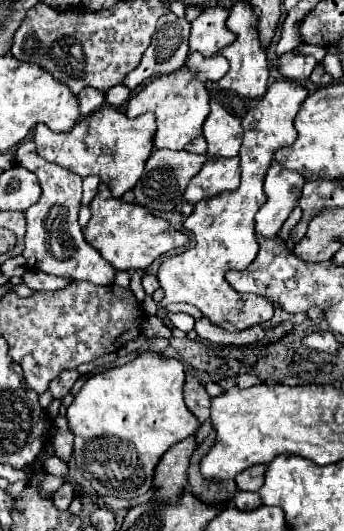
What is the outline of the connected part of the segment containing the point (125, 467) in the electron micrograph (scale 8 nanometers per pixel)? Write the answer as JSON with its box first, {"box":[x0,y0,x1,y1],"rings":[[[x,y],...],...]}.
{"box":[66,353,200,499],"rings":[[[140,353],[134,361],[122,367],[104,369],[84,383],[66,415],[70,429],[76,435],[74,465],[90,481],[98,495],[114,495],[124,499],[144,495],[152,487],[154,469],[166,449],[178,441],[184,441],[186,437],[192,437],[200,429],[200,421],[186,409],[182,399],[182,385],[184,365],[176,359],[164,359],[160,353]]]}

